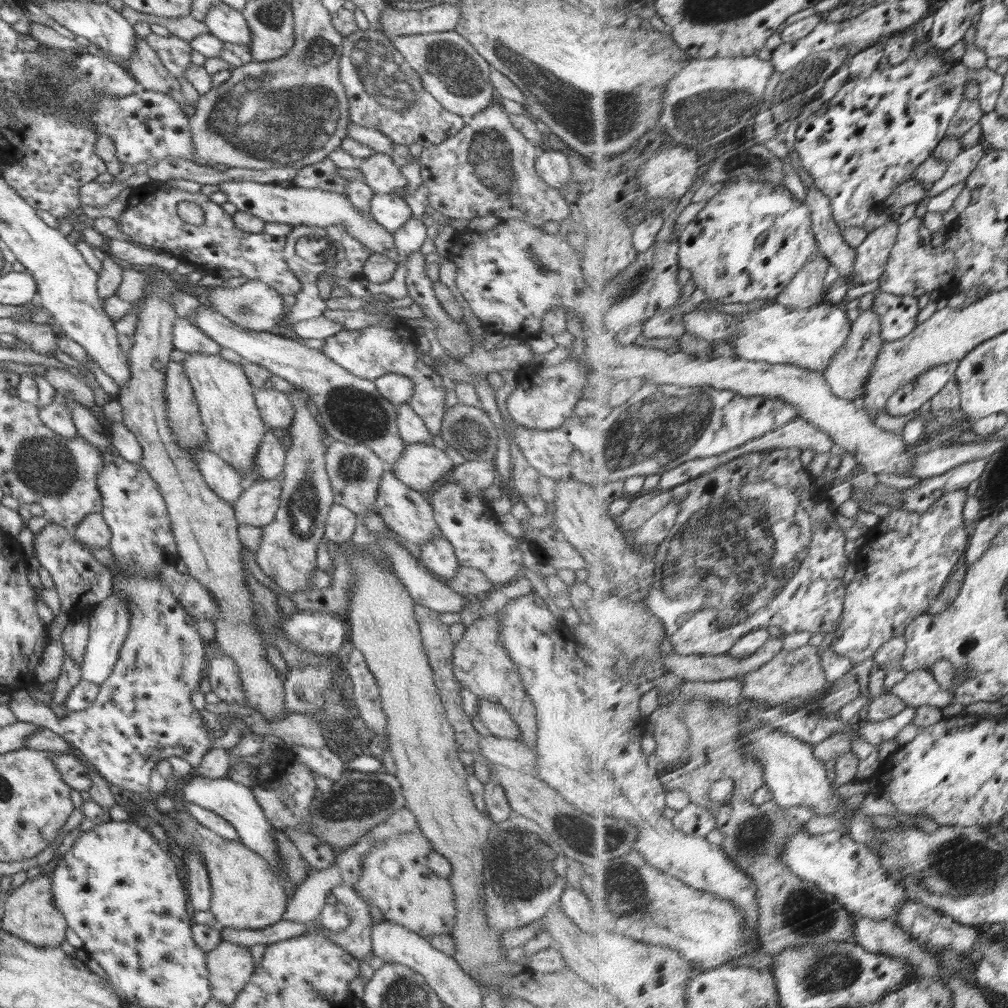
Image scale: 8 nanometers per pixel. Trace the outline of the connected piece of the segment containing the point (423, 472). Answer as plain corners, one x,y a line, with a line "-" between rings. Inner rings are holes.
405,443
404,453
392,472
412,490
428,495
429,490
451,476
454,464
447,454
432,444

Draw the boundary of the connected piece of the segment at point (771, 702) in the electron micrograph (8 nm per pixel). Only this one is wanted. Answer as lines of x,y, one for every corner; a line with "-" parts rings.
806,645
790,652
783,651
770,664
764,668
740,676
738,679
744,681
746,685
746,699
755,699
763,702
768,707
787,706
801,703
806,697
813,696
817,692
824,691
830,682
827,678
822,656
818,653
818,647

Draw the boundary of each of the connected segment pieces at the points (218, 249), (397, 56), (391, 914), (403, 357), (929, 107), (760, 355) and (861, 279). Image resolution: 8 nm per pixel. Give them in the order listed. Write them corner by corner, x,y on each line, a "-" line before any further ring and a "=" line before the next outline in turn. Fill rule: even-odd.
153,181
147,186
134,189
124,212
116,220
116,226
120,232
132,237
132,240
168,252
204,272
228,279
246,276
248,281
262,281
281,295
294,295
301,289
301,282
283,260
287,238
271,237
266,232
250,234
238,230
233,216
229,216
218,204
212,202
202,190
184,192
170,188
166,183
-
180,202
196,204
204,212
204,225
194,226
180,219
177,214
=
359,29
343,37
339,77
349,102
349,120
382,131
395,144
420,144
424,150
458,134
468,121
446,110
423,87
418,73
380,30
=
419,829
385,840
373,840
369,853
363,856
361,875
352,886
360,899
380,908
384,919
399,924
398,926
426,940
440,934
450,936
456,926
457,913
450,881
436,876
427,865
427,856
432,851
435,851
433,846
-
386,858
400,864
400,873
396,877
390,877
380,869
380,864
=
387,317
374,326
353,331
344,329
325,338
326,345
320,351
358,378
373,381
385,374
406,375
413,384
412,398
407,403
422,418
432,435
440,435
444,413
448,409
447,382
421,353
417,337
415,328
400,319
=
920,31
920,33
923,37
917,40
906,62
888,65
882,71
878,69
878,72
874,72
868,80
854,80
846,84
840,90
840,94
832,102
824,102
822,112
818,110
812,118
808,118
798,132
796,150
802,154
804,169
813,177
816,187
832,199
835,220
841,231
848,230
844,228
850,226
863,227
873,212
886,213
890,208
888,202
892,194
904,182
914,179
914,172
936,152
938,144
946,138
951,122
960,105
963,105
968,80
977,81
981,90
981,105
986,113
994,112
1000,100
1006,82
1004,75
988,67
971,71
962,59
956,61
942,59
942,51
945,49
938,48
931,42
930,32
=
824,302
810,310
784,310
779,303
764,306
758,312
734,316
742,325
733,334
732,346
738,356
754,362
798,364
804,368
826,373
833,358
851,338
853,324
842,304
=
890,220
884,226
873,230
867,239
857,248
858,257
855,264
855,282
866,284
881,280
890,262
890,254
898,242
900,224

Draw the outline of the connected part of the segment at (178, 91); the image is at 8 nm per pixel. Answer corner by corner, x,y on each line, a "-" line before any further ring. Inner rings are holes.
137,36
135,52
128,60
128,68
141,89
163,92
177,100
186,115
190,117
194,114
195,106
187,103
177,77
162,66
156,51
150,48
142,36

